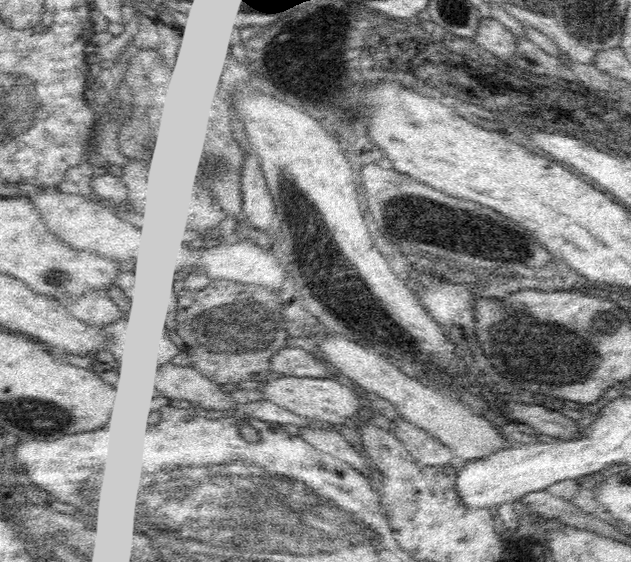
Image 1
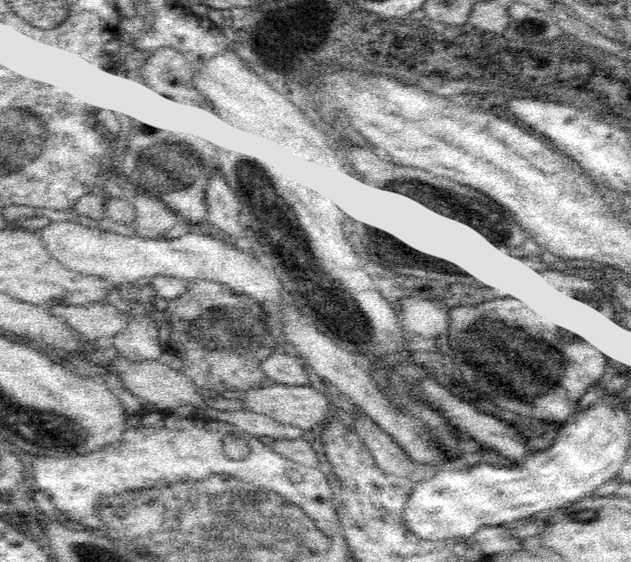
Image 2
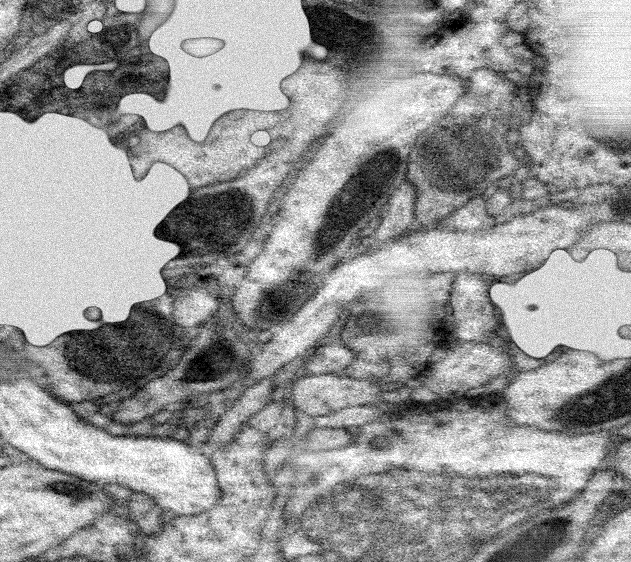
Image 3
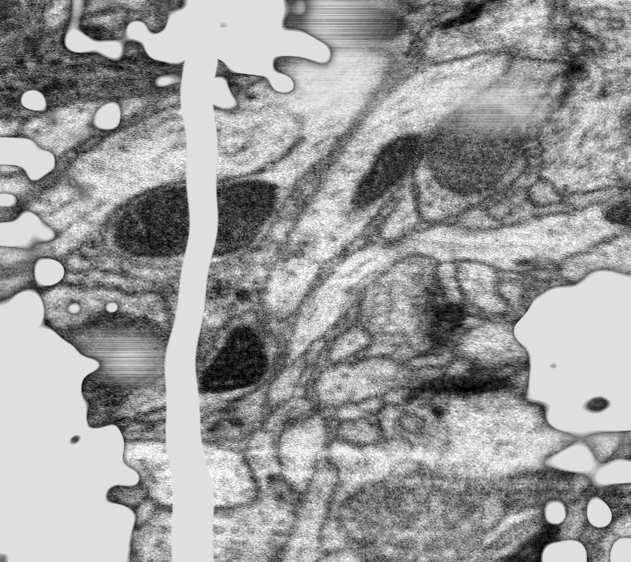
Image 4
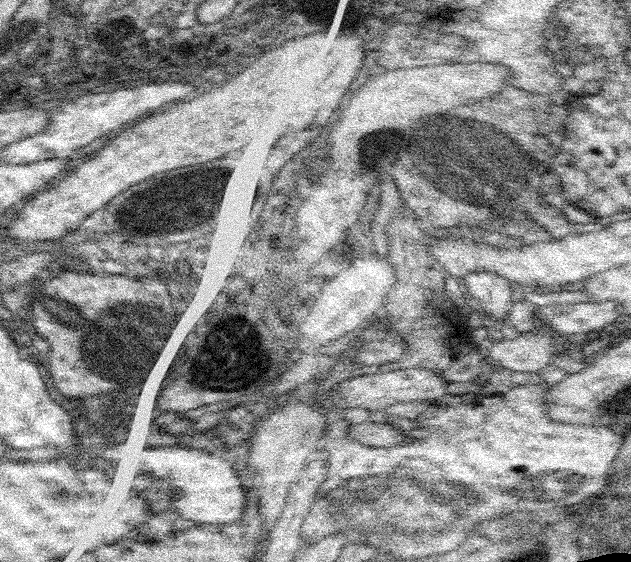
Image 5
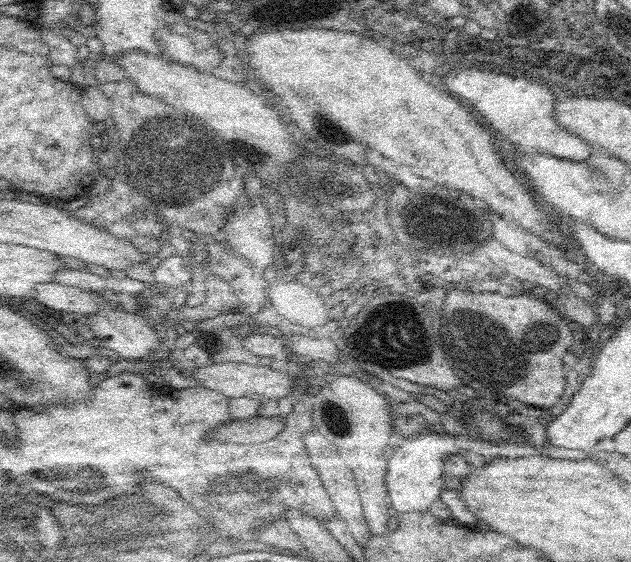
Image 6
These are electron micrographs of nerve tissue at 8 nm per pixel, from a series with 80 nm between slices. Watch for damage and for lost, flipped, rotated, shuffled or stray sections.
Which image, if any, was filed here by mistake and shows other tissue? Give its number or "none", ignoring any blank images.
none

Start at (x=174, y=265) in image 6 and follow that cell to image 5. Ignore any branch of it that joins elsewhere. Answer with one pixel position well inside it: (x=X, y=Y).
(x=491, y=290)

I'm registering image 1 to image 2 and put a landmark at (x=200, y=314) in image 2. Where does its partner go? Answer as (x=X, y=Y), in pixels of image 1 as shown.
(x=214, y=314)

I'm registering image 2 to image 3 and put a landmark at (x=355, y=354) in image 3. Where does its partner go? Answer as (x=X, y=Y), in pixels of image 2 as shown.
(x=253, y=361)

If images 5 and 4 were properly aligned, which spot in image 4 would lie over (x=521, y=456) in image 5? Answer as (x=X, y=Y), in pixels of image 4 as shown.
(x=524, y=453)

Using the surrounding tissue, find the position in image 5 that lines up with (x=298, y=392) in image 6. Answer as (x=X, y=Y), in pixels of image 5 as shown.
(x=344, y=403)

